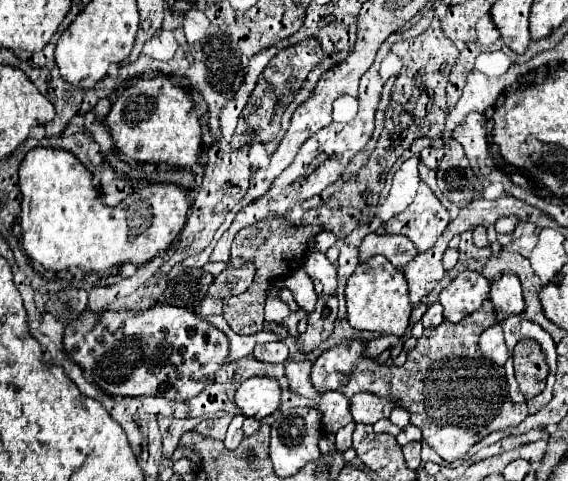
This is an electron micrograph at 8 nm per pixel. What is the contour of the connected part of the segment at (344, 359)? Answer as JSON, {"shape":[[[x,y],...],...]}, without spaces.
{"shape":[[[485,300],[479,310],[475,310],[473,314],[469,314],[467,318],[463,318],[457,324],[443,320],[437,328],[427,328],[423,332],[423,336],[417,340],[417,346],[409,352],[403,368],[379,366],[371,358],[363,358],[361,356],[363,344],[357,340],[349,340],[347,344],[341,344],[341,346],[335,346],[335,348],[323,352],[313,362],[311,384],[319,394],[329,392],[329,390],[337,390],[337,392],[345,394],[347,398],[351,398],[357,392],[371,392],[375,396],[393,400],[397,406],[405,408],[411,414],[409,422],[423,430],[423,440],[429,446],[433,446],[435,452],[439,452],[447,462],[459,460],[465,456],[465,452],[473,444],[477,444],[487,434],[491,434],[495,430],[503,430],[507,426],[517,426],[523,418],[529,416],[525,402],[521,402],[521,404],[511,402],[509,386],[505,382],[505,368],[495,366],[493,362],[481,360],[483,356],[477,352],[479,334],[483,330],[487,330],[487,326],[491,326],[491,322],[495,322],[495,314],[493,314],[491,302]]]}

